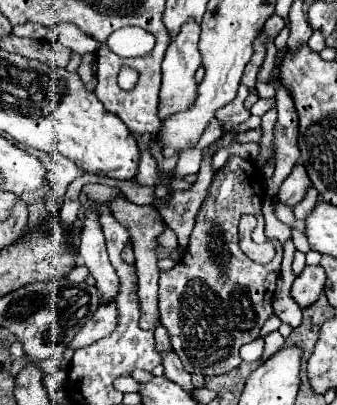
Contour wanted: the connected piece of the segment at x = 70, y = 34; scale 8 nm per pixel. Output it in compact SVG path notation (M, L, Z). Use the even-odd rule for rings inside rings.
M64 24L54 26L52 28L52 38L56 42L60 42L62 46L68 46L72 52L76 52L80 56L84 56L84 54L96 54L96 50L100 46L100 42L96 42L90 36L82 34L76 26L64 26Z

